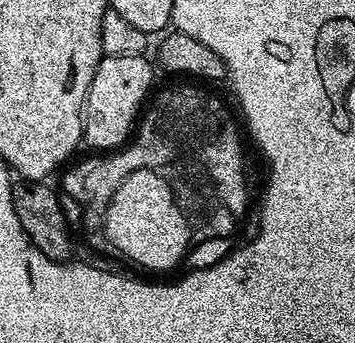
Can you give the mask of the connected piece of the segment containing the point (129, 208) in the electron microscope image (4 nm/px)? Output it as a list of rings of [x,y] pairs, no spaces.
[[[149,168],[131,172],[113,193],[102,228],[106,241],[116,246],[120,256],[151,271],[167,271],[177,266],[187,251],[187,242],[193,239],[192,228],[187,228],[188,216],[176,192],[171,192],[161,176],[158,170]]]

